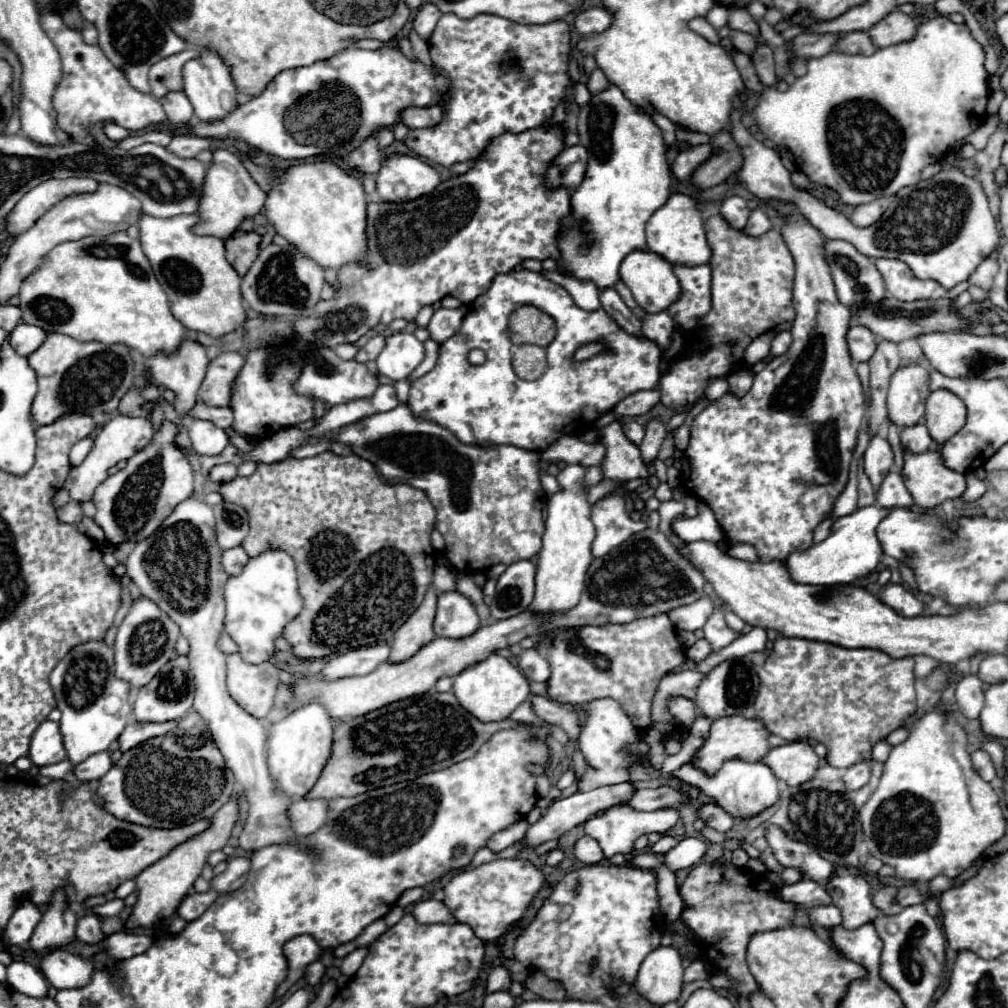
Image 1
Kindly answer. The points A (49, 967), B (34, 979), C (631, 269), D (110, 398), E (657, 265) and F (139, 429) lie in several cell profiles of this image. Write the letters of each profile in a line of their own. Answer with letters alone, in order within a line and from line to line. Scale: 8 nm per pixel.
A
B
C E
D
F

